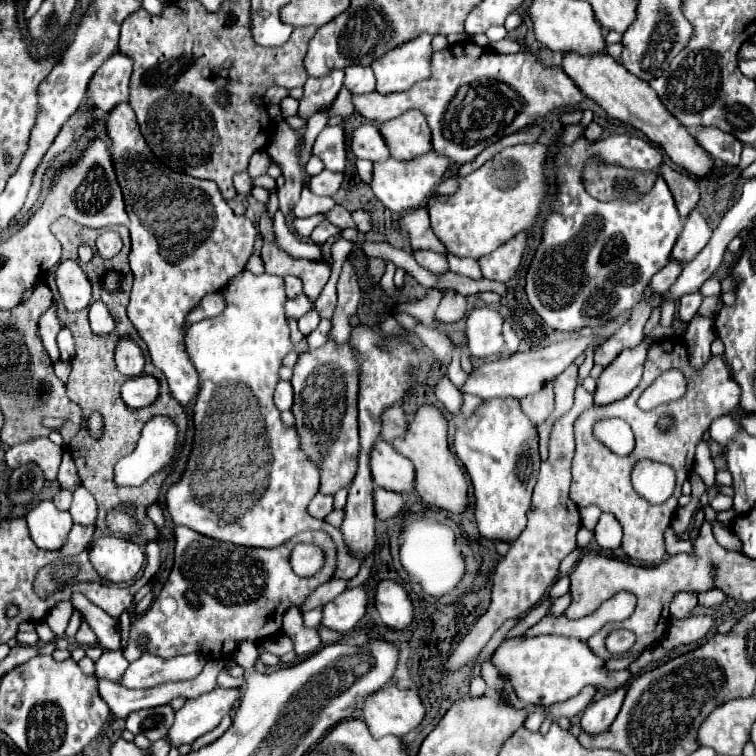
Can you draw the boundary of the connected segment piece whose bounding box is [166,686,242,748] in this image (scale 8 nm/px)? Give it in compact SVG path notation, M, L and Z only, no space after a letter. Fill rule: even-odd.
M214 688L204 696L194 700L186 700L186 704L176 712L174 724L166 734L166 740L172 748L180 748L182 744L192 744L202 734L214 730L222 716L230 714L232 704L242 696L240 690L232 688Z

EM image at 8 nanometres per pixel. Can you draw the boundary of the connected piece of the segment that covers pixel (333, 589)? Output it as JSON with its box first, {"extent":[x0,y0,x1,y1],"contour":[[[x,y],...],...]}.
{"extent":[300,578,348,612],"contour":[[[334,578],[328,584],[322,584],[320,588],[316,588],[316,592],[312,592],[312,596],[304,602],[304,608],[300,608],[300,610],[306,612],[306,610],[312,610],[320,604],[326,604],[328,600],[334,600],[338,594],[342,594],[346,588],[348,588],[348,580]]]}

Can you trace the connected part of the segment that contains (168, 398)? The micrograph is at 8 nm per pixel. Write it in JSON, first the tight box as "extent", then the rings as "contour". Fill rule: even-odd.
{"extent":[54,270,188,548],"contour":[[[116,270],[122,278],[120,282],[120,288],[114,290],[114,292],[108,292],[106,288],[100,288],[106,272],[96,272],[96,276],[90,276],[90,282],[94,284],[92,292],[94,292],[94,300],[102,300],[108,310],[112,312],[114,320],[116,320],[116,330],[110,334],[110,336],[94,336],[94,332],[90,330],[88,326],[88,310],[80,310],[80,312],[68,312],[60,299],[55,299],[54,304],[56,306],[56,314],[60,316],[60,322],[72,330],[74,334],[74,340],[76,340],[76,354],[72,358],[72,372],[70,372],[70,378],[66,382],[66,392],[68,392],[68,398],[72,402],[76,402],[80,408],[82,408],[82,414],[85,418],[88,417],[90,412],[98,410],[102,416],[104,416],[104,434],[98,442],[94,442],[86,430],[86,423],[84,421],[78,434],[70,440],[70,452],[72,456],[80,458],[80,466],[78,466],[78,474],[80,474],[80,482],[82,486],[96,498],[98,502],[98,522],[96,522],[96,532],[94,532],[94,540],[102,538],[102,536],[110,536],[112,532],[108,530],[104,518],[106,518],[106,512],[120,504],[120,502],[130,503],[134,506],[136,512],[135,516],[138,522],[140,522],[140,532],[136,536],[128,536],[124,534],[125,539],[129,539],[132,542],[141,545],[142,548],[154,540],[158,542],[158,528],[156,524],[146,516],[146,508],[156,504],[158,498],[160,498],[160,490],[162,490],[162,482],[166,480],[166,477],[170,472],[160,471],[156,476],[152,476],[150,480],[146,480],[140,488],[132,488],[132,486],[116,486],[116,482],[112,482],[112,468],[116,466],[116,462],[124,456],[128,456],[132,452],[132,448],[136,448],[136,440],[140,436],[140,428],[142,424],[146,424],[152,416],[156,414],[166,414],[170,418],[176,420],[176,425],[178,426],[178,435],[184,436],[187,424],[188,416],[184,411],[184,408],[172,398],[170,390],[168,390],[168,384],[166,384],[166,378],[162,371],[157,369],[151,361],[148,354],[148,349],[146,344],[140,340],[136,328],[132,326],[132,322],[128,320],[126,316],[126,306],[128,306],[128,296],[130,296],[130,288],[132,288],[132,272],[130,270]],[[120,338],[132,338],[138,346],[142,349],[144,355],[146,355],[146,363],[144,366],[144,374],[152,375],[155,378],[156,371],[160,372],[160,396],[156,400],[156,406],[148,406],[148,408],[142,408],[142,410],[132,410],[128,408],[122,398],[120,398],[120,386],[126,382],[126,376],[120,374],[116,370],[116,362],[114,362],[114,350],[116,350],[116,344]]]}

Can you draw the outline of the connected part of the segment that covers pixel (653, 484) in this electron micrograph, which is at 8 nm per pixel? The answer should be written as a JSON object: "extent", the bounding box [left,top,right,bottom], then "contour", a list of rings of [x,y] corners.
{"extent":[632,460,674,504],"contour":[[[650,460],[636,464],[632,474],[632,484],[648,502],[660,504],[668,500],[674,492],[674,470]]]}

